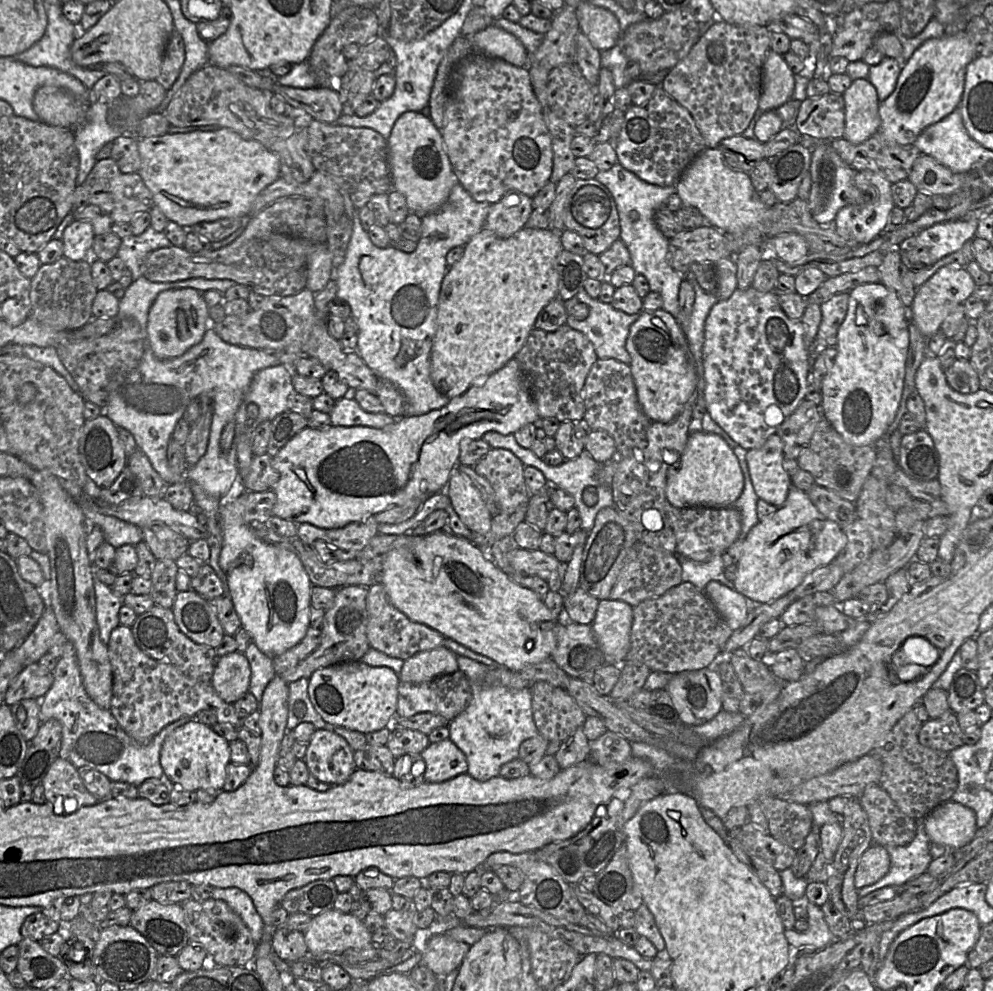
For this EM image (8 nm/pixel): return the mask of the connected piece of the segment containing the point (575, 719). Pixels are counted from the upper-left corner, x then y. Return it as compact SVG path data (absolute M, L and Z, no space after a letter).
M537 681L531 692L535 726L549 742L563 742L584 725L587 716L566 690Z

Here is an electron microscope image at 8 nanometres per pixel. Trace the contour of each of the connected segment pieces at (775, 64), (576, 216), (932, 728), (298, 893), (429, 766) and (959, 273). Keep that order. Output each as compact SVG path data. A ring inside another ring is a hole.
M770 50L762 68L762 93L759 108L775 110L792 98L795 88L795 74L789 68L783 55Z
M595 179L577 180L566 201L564 227L576 232L585 249L598 256L620 239L618 210L607 187Z
M949 710L939 718L923 723L918 738L923 746L950 753L965 744L964 734L957 714Z
M320 879L287 892L280 906L289 914L305 913L314 917L333 909L338 893L332 879Z
M449 738L429 743L420 755L425 762L425 782L440 783L467 772L465 754Z
M944 266L940 268L917 290L910 306L911 320L921 334L929 339L936 333L950 311L958 304L964 303L972 295L975 289L975 282L972 276L963 267Z

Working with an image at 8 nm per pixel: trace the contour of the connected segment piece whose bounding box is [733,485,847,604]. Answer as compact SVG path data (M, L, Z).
M791 485L784 504L772 515L759 520L748 532L743 542L741 557L736 562L734 589L753 604L764 604L777 600L794 590L808 573L832 563L846 543L845 531L817 509L806 492Z

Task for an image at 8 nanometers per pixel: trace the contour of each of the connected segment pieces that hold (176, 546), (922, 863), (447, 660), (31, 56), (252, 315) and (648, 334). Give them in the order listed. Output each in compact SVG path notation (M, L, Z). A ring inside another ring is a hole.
M154 525L143 528L143 539L156 560L171 559L176 561L188 552L190 541L181 533L167 526Z
M920 820L911 843L905 846L883 846L890 855L889 872L876 883L858 890L859 897L888 886L902 887L909 880L926 872L933 860L930 855L931 844L924 829L924 820Z
M445 647L419 652L405 660L399 680L406 683L420 684L439 676L458 671L458 663L452 651Z
M44 2L47 13L47 28L43 37L26 51L14 56L16 60L33 67L51 67L77 78L84 86L92 91L98 80L106 75L102 69L90 69L75 64L71 57L71 46L80 34L79 26L71 23L62 12L62 5Z
M305 287L294 295L266 296L260 306L251 309L247 315L226 315L221 322L210 326L226 343L263 351L281 351L297 338L302 338L306 342L302 347L303 354L318 359L326 370L335 371L351 390L364 389L375 394L378 377L356 350L344 348L328 333L326 320L316 314L314 294Z
M663 309L643 310L630 327L625 347L631 357L629 366L635 383L637 399L643 412L652 422L669 423L673 421L682 412L697 386L693 357L689 351L685 333L677 319Z

